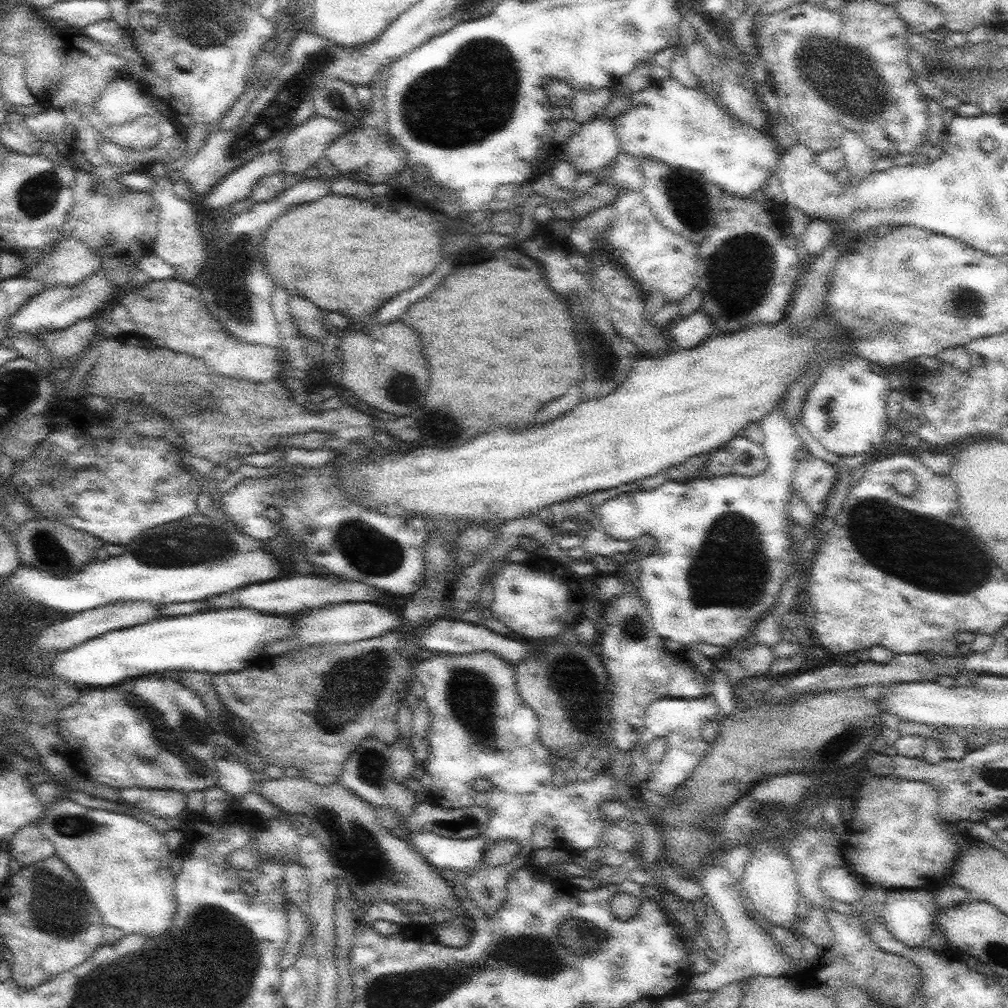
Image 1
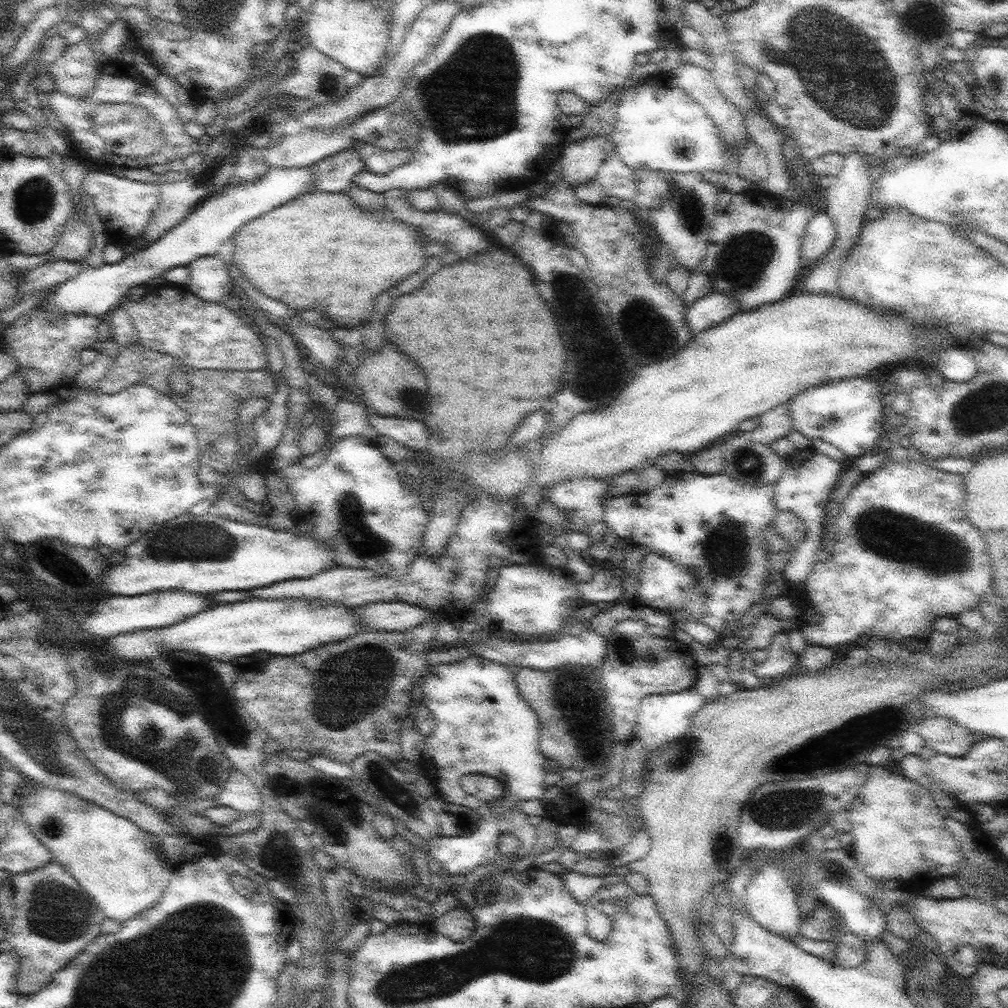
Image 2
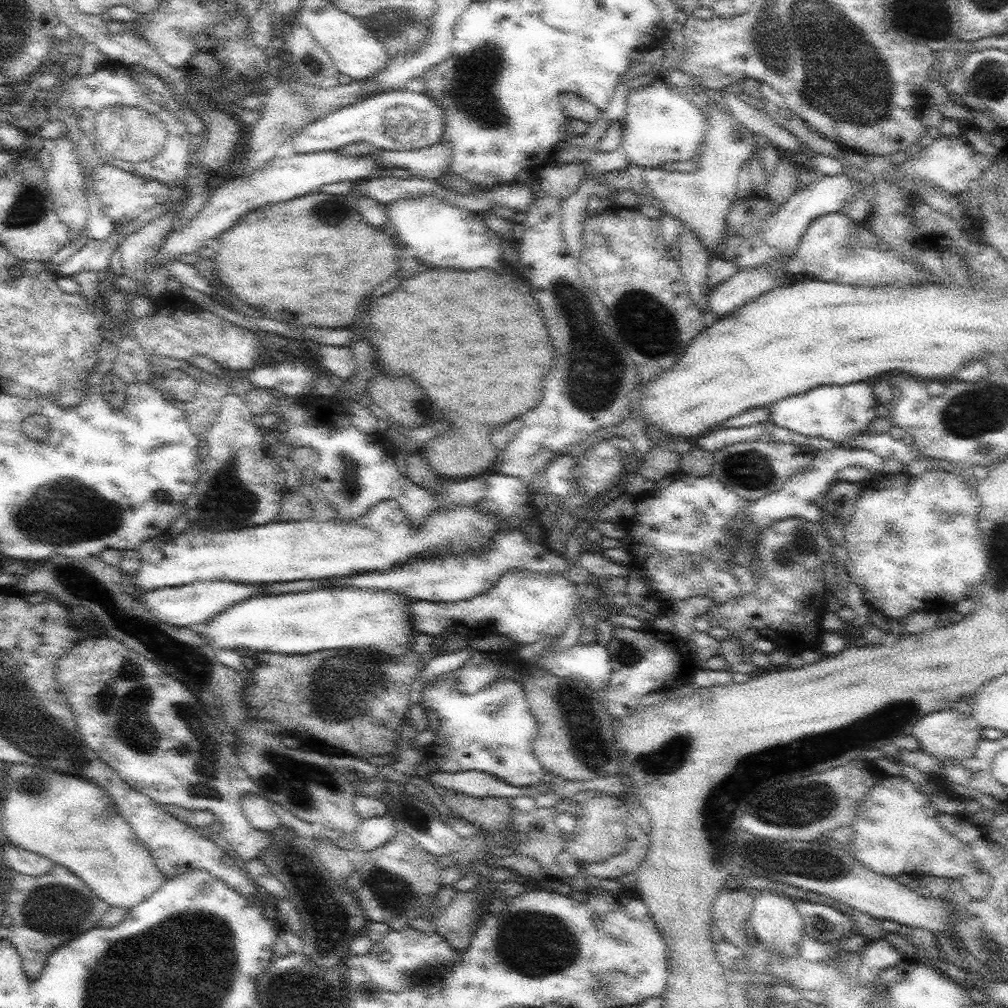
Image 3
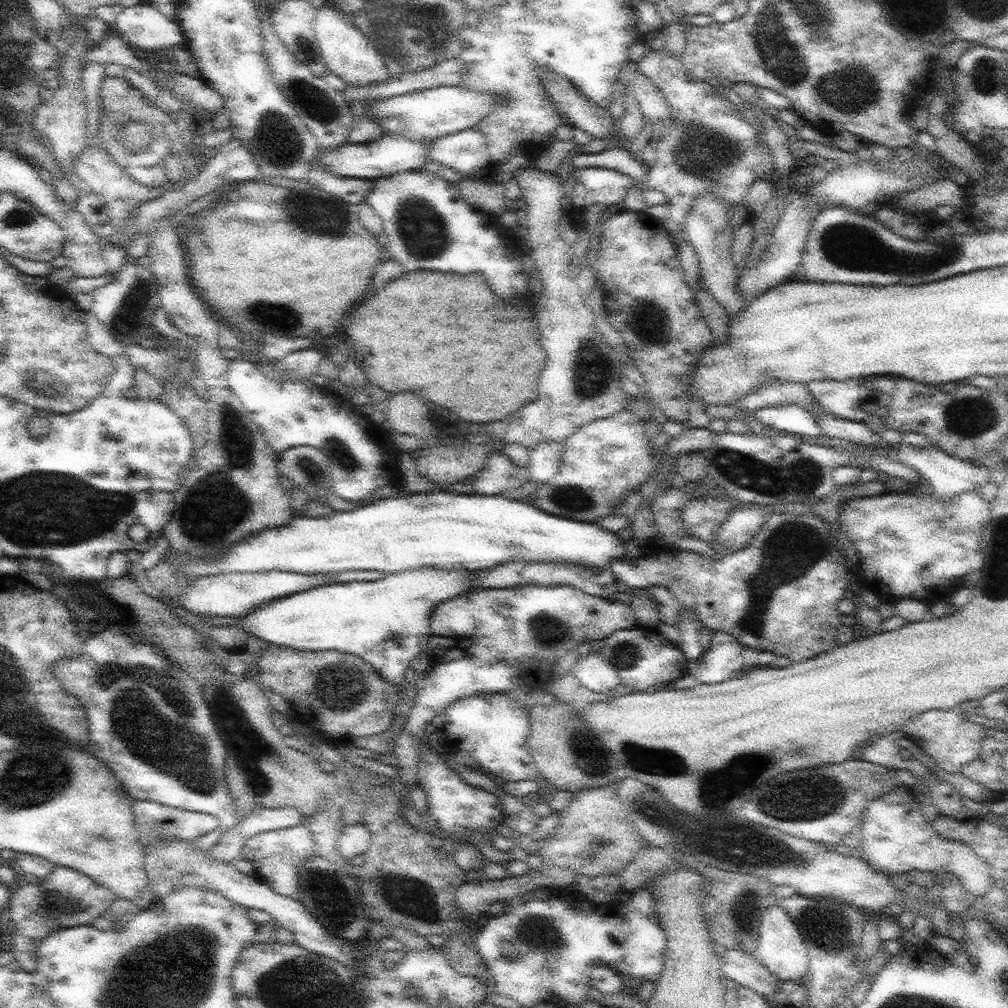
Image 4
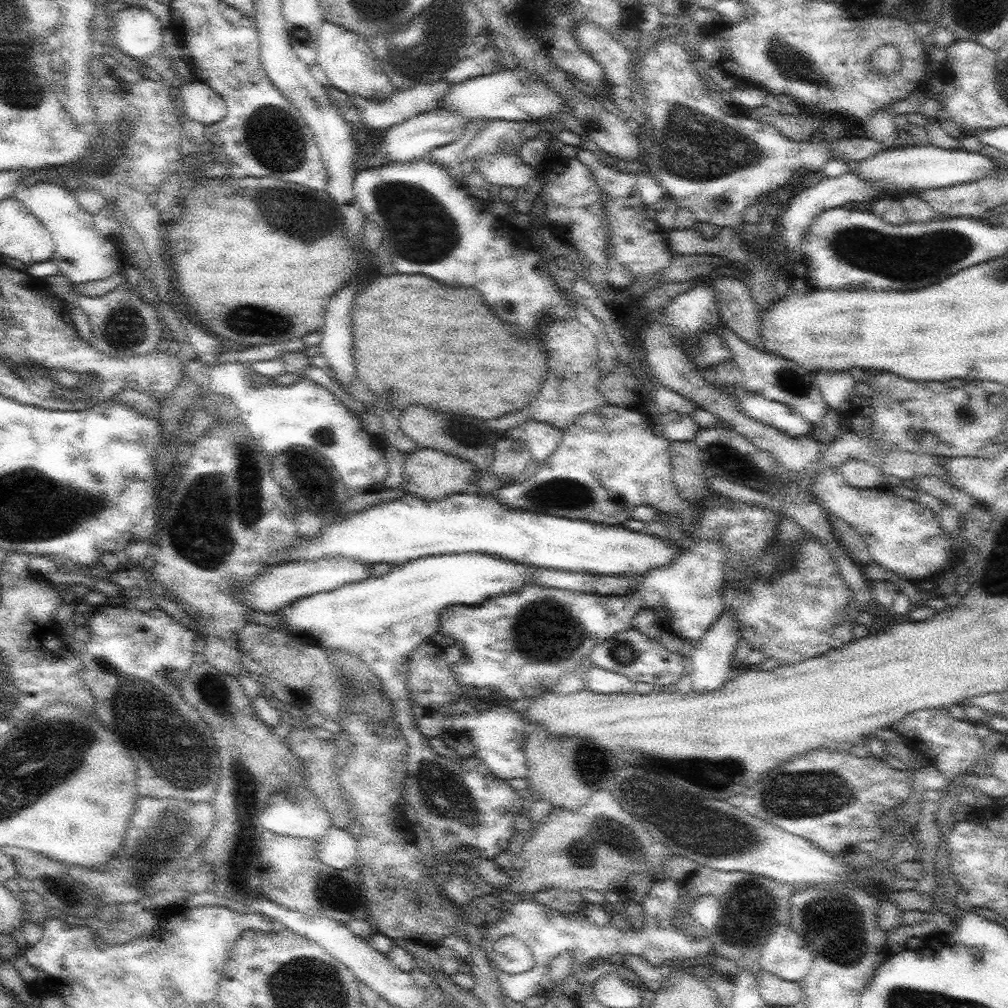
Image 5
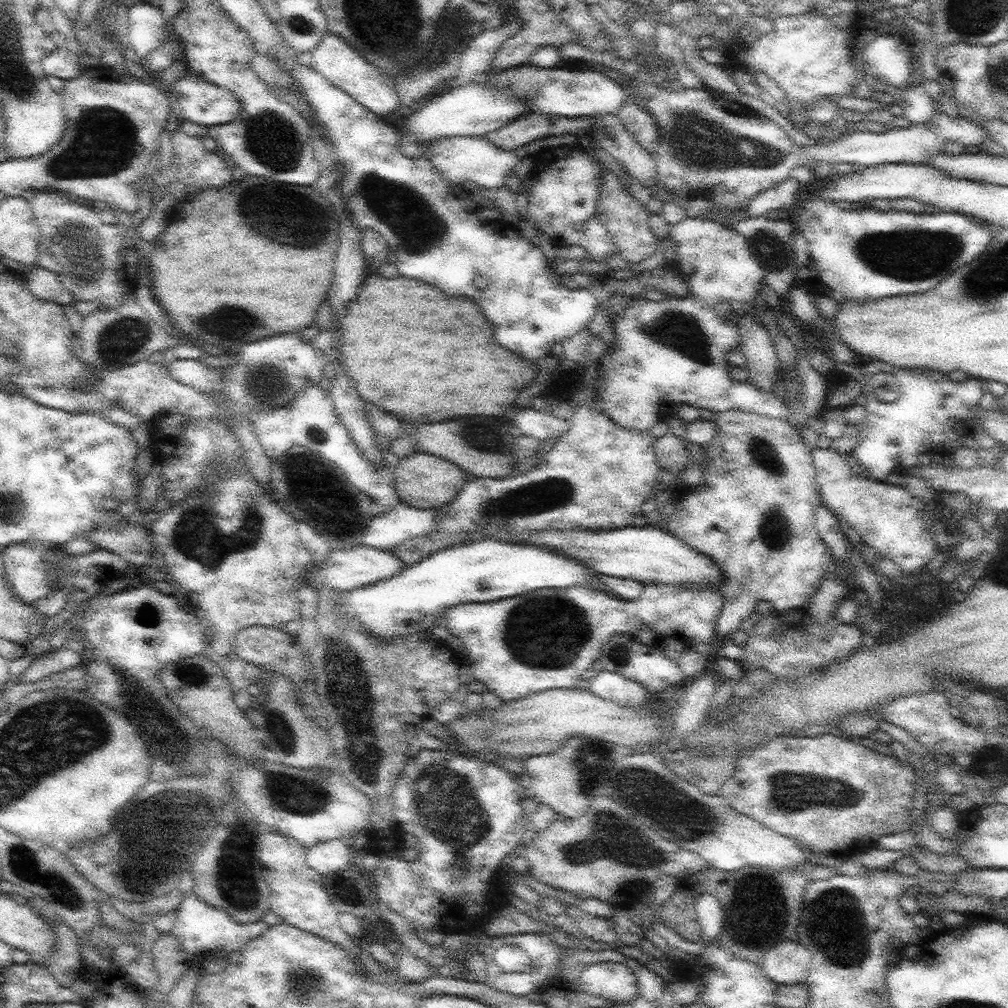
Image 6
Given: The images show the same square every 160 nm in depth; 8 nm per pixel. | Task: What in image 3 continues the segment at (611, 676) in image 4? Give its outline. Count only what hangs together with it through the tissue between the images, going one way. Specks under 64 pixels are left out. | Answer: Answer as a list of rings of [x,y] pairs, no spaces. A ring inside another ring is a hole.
[[[576,644],[560,652],[540,654],[542,668],[550,670],[554,676],[572,678],[586,682],[592,690],[600,690],[609,685],[612,676],[610,651],[607,646]]]

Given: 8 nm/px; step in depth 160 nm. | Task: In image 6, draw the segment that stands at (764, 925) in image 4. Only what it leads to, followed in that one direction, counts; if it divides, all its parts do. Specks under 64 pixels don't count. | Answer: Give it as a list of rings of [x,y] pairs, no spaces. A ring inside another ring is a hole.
[[[784,940],[765,955],[761,967],[776,984],[793,986],[804,983],[812,964],[812,953],[801,942]]]

